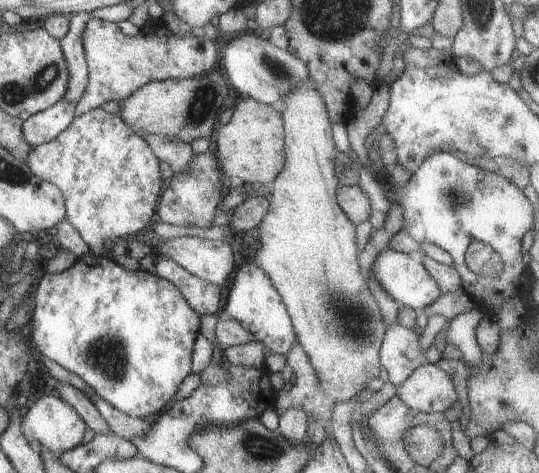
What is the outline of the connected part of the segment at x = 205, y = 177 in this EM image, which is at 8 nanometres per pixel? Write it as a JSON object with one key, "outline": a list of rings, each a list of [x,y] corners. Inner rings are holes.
{"outline":[[[213,150],[194,155],[189,163],[189,171],[175,174],[166,182],[165,189],[160,195],[161,201],[157,205],[157,215],[163,223],[207,229],[213,226],[213,219],[219,212],[219,203],[226,192],[226,183],[227,180],[219,169]]]}

